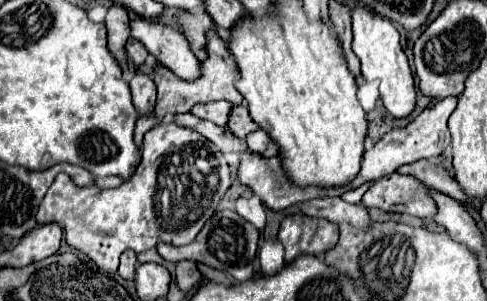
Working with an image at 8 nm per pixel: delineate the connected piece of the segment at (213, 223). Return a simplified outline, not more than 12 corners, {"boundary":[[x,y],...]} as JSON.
{"boundary":[[216,212],[188,246],[158,242],[164,260],[218,270],[248,266],[260,232]]}

